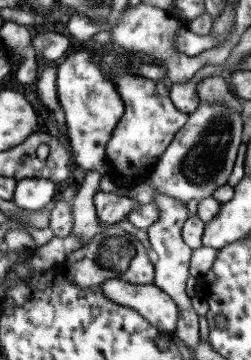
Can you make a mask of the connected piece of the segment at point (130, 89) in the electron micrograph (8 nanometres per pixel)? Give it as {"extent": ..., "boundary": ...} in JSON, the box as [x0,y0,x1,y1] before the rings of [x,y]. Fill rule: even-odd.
{"extent":[105,72,188,186],"boundary":[[[136,72],[133,74],[117,73],[113,79],[109,78],[112,85],[119,93],[123,101],[124,111],[117,124],[113,127],[111,138],[107,140],[105,145],[105,156],[109,163],[106,176],[113,179],[121,180],[121,186],[134,186],[141,183],[141,179],[146,179],[152,169],[156,168],[161,153],[167,149],[167,145],[171,143],[175,133],[185,124],[188,115],[179,112],[168,97],[168,90],[165,88],[161,80],[149,80]]]}

